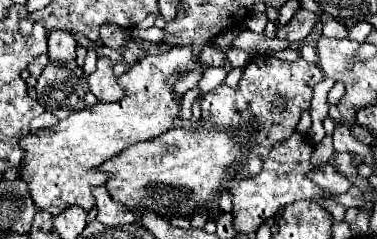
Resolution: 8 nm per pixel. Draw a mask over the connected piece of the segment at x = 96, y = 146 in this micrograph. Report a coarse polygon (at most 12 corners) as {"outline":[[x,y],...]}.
{"outline":[[191,46],[119,76],[123,100],[75,110],[21,138],[37,208],[91,210],[95,172],[171,130],[167,84],[203,64]]}

